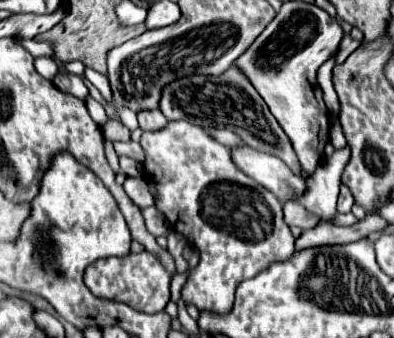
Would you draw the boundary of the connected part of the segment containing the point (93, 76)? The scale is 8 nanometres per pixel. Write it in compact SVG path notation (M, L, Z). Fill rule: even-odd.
M85 69L83 77L85 77L93 87L97 87L97 89L99 89L99 93L101 93L107 101L111 101L111 89L109 89L109 81L107 81L107 77L105 77L105 75L95 73L93 69Z

